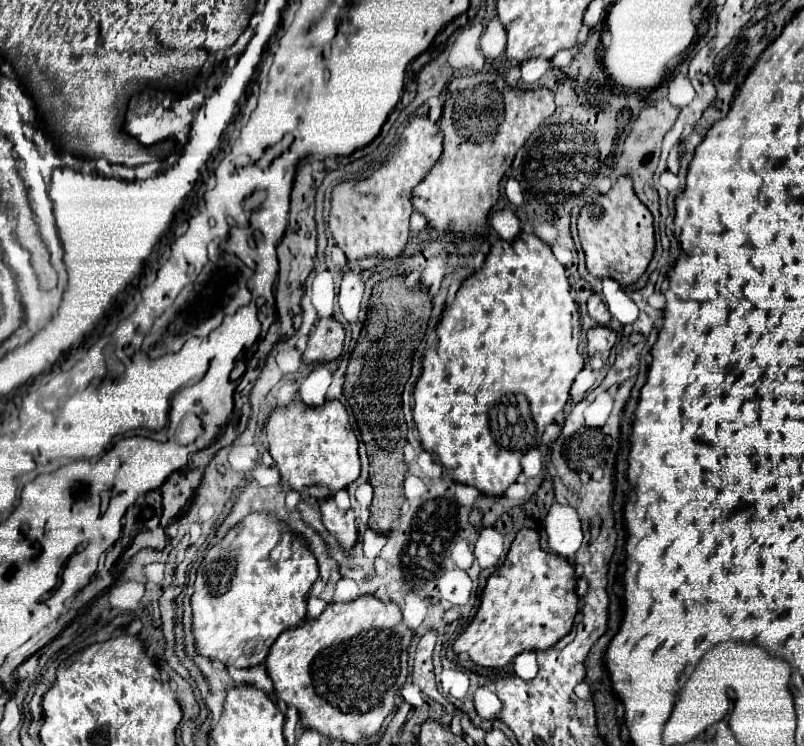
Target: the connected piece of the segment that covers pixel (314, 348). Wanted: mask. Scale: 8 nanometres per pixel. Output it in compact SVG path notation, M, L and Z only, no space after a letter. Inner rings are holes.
M335 318L319 320L309 336L307 348L303 352L305 364L329 364L341 356L345 342L343 326Z

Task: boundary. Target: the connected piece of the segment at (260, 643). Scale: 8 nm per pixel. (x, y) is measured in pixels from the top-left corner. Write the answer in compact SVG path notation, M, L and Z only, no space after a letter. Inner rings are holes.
M249 514L215 544L197 568L191 596L193 638L197 654L219 660L225 666L251 668L265 660L271 644L283 630L295 628L305 620L307 594L317 580L317 560L305 540L273 514Z

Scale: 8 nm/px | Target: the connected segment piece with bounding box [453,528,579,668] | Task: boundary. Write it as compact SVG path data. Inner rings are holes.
M521 528L507 560L487 580L475 620L457 638L453 650L467 654L479 666L505 666L525 650L547 650L567 636L579 612L577 604L575 566L567 558L541 550L537 530Z

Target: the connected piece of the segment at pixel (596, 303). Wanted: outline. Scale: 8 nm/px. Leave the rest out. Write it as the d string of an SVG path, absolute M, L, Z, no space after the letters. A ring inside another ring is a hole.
M593 294L587 300L587 312L601 326L607 326L607 322L611 320L611 314L609 314L609 310L607 310L607 306L605 306L605 302L603 302L603 298L599 294Z

